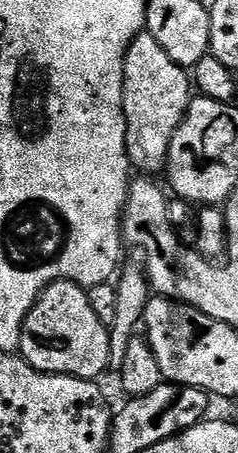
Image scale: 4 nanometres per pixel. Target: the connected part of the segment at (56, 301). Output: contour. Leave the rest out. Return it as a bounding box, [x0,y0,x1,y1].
[19,280,110,381]

